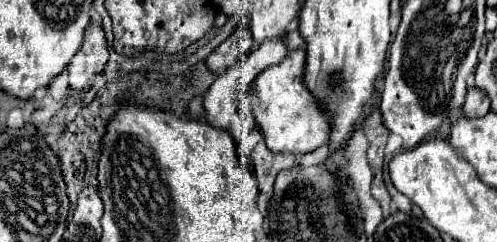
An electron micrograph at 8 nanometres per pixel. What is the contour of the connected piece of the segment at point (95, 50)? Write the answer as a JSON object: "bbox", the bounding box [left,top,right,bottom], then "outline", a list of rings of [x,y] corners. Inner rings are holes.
{"bbox":[67,25,109,91],"outline":[[[89,25],[85,31],[83,49],[79,49],[79,53],[71,59],[71,65],[67,67],[69,87],[73,91],[91,89],[95,77],[103,73],[107,59],[109,59],[109,51],[103,29],[99,25]]]}

